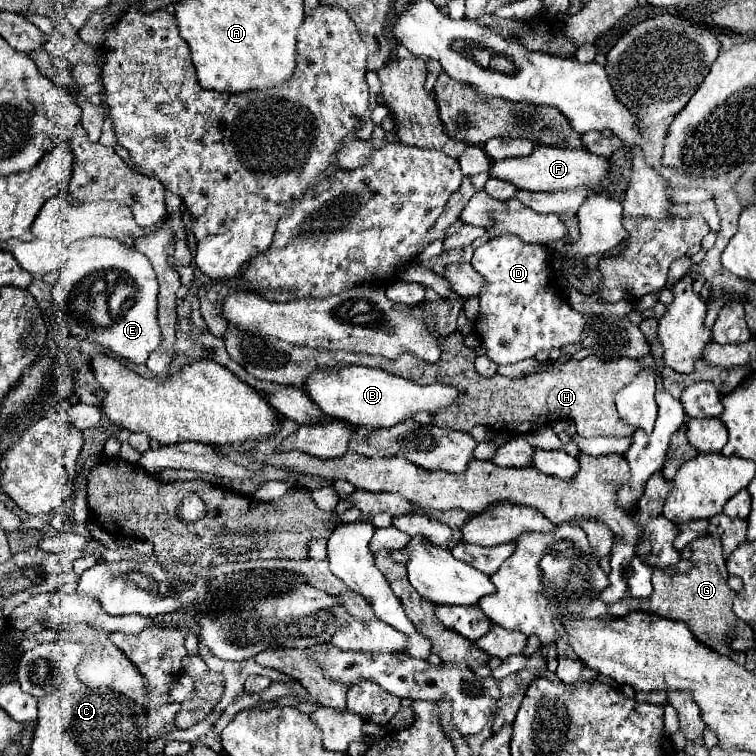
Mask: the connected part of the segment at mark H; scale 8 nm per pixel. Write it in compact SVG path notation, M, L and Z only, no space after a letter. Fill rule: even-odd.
M453 332L451 336L439 340L441 358L431 364L413 354L401 354L397 360L379 358L379 368L413 380L417 384L451 384L457 386L461 392L459 404L455 410L447 410L447 416L433 420L437 426L469 432L473 426L493 426L501 428L509 434L527 434L529 430L555 422L559 418L571 418L577 424L577 434L583 438L593 436L629 436L633 428L619 418L615 408L615 394L633 382L633 378L645 368L641 360L633 358L619 358L619 360L601 360L597 356L587 356L583 360L567 360L567 362L553 362L547 360L541 364L537 372L531 372L521 378L503 378L499 374L491 378L483 378L475 370L477 352L467 348L463 342L461 332Z

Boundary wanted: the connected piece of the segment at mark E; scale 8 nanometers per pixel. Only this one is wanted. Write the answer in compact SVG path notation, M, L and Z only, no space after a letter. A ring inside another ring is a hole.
M91 236L75 240L69 246L69 258L53 288L53 300L73 318L71 334L75 338L97 342L129 362L145 364L147 356L161 342L157 290L155 270L145 254L115 238Z

